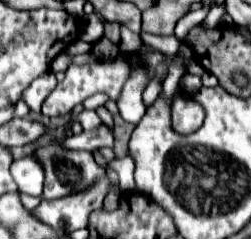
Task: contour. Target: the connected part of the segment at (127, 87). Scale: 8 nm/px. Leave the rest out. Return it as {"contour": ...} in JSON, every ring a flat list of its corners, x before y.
{"contour":[[135,67,129,75,129,79,125,81,117,103,117,109,121,113,121,117,133,125,137,125,141,121,141,117,145,115,145,103,143,103,143,91,149,83,149,73,143,67]]}

